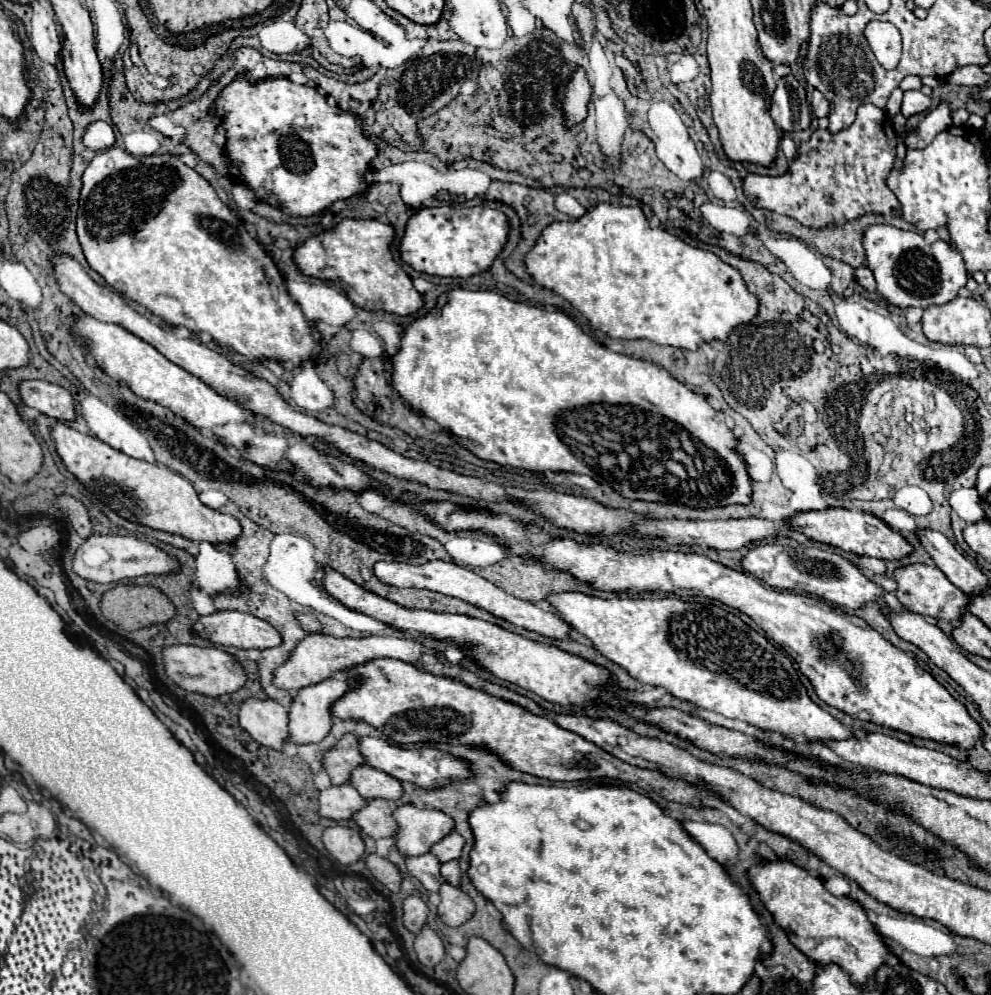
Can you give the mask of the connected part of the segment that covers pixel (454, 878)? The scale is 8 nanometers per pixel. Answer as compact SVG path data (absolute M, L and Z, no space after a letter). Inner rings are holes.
M453 860L453 862L445 862L441 866L441 874L443 878L453 884L453 886L461 886L461 872L459 872L459 860Z

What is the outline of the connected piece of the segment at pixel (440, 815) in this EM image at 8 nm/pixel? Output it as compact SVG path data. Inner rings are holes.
M403 804L393 812L399 832L397 848L403 856L427 854L433 844L443 840L453 830L453 818L441 810L427 810L415 804Z

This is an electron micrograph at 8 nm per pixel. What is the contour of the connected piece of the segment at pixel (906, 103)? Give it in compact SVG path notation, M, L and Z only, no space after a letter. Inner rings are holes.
M909 90L903 96L901 112L903 112L905 118L909 118L913 114L919 114L919 112L929 110L929 106L931 106L931 98L929 96L925 96L921 90Z

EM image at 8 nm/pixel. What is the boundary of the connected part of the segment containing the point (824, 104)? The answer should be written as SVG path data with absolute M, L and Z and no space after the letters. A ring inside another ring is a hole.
M813 92L813 98L811 98L811 106L813 106L813 112L815 112L815 116L817 118L821 118L821 116L827 116L829 114L829 102L827 102L827 98L821 94L821 92Z

